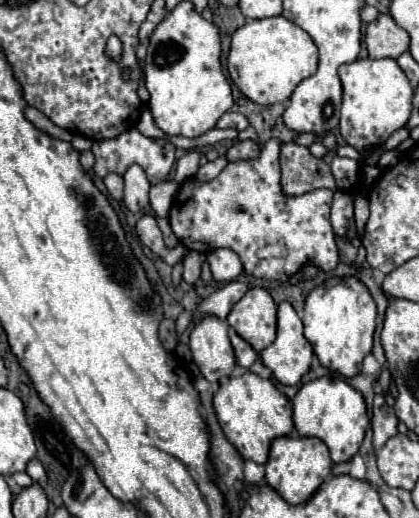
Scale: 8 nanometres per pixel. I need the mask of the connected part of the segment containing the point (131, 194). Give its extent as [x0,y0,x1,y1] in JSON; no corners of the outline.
[124,164,150,212]

